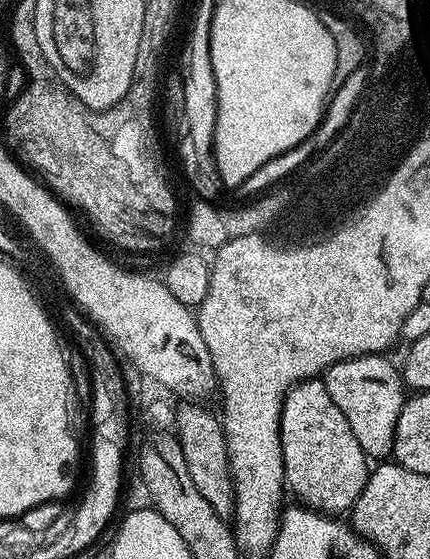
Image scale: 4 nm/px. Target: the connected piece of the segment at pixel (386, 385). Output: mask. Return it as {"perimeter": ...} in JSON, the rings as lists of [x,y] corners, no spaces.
{"perimeter":[[[380,354],[345,359],[328,368],[324,376],[328,397],[344,413],[356,441],[360,441],[360,449],[374,461],[386,461],[393,456],[396,421],[400,421],[400,409],[408,398],[399,368],[386,358]]]}

